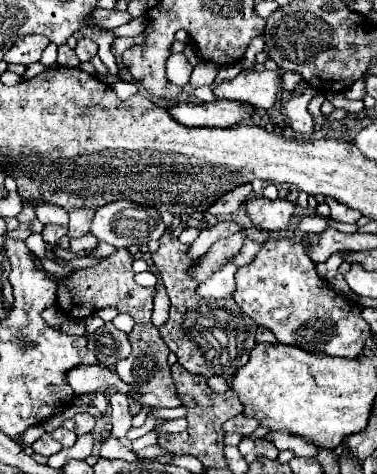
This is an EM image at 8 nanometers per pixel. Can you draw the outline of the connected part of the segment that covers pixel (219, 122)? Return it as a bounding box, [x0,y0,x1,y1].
[167,100,255,128]

